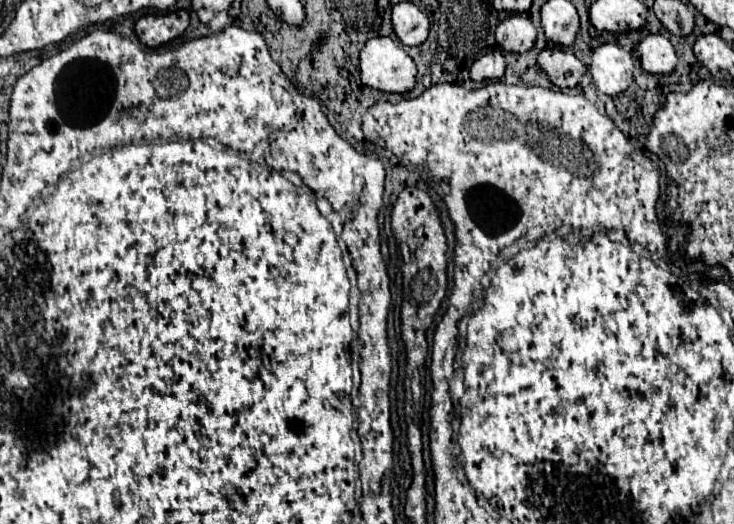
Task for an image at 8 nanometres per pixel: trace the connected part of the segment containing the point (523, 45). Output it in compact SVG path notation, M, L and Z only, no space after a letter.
M510 15L496 27L496 41L502 51L522 53L534 47L536 27L528 15Z

